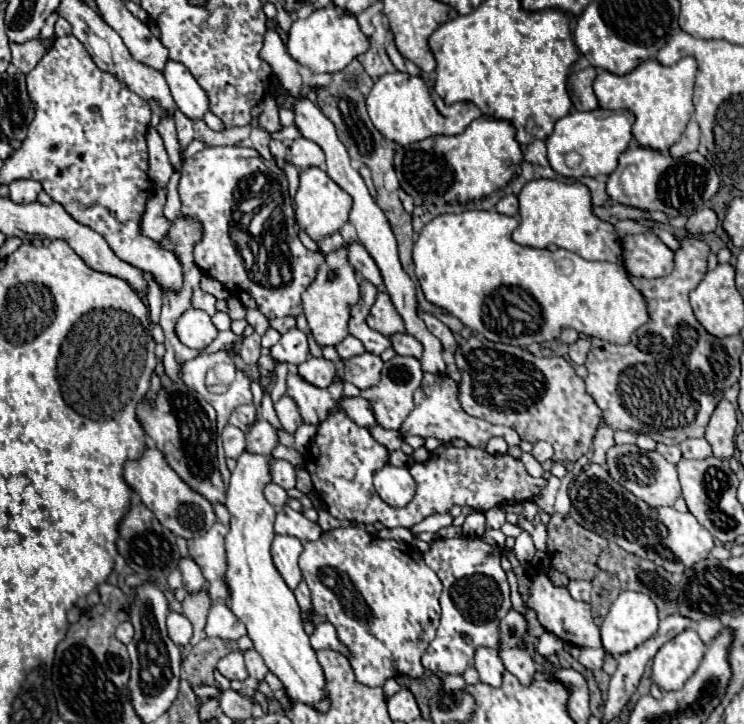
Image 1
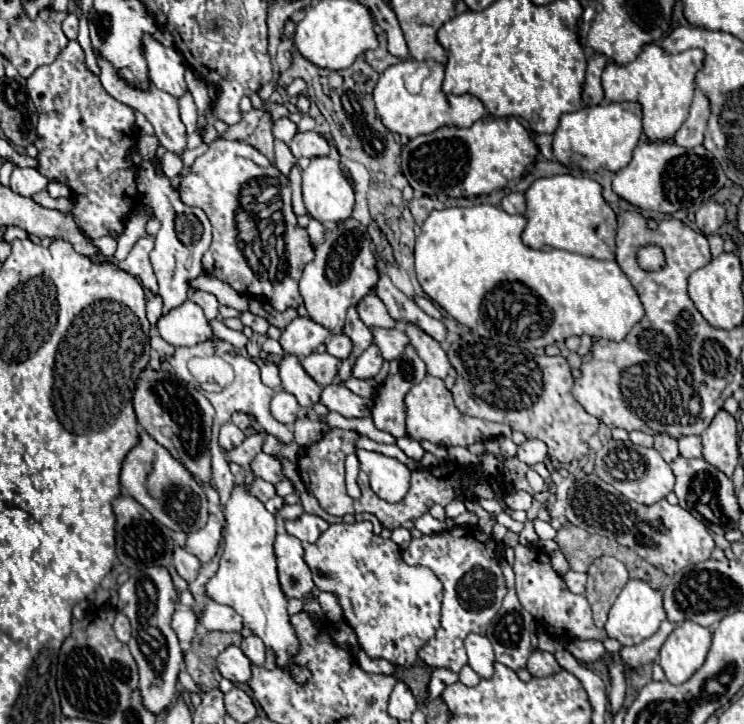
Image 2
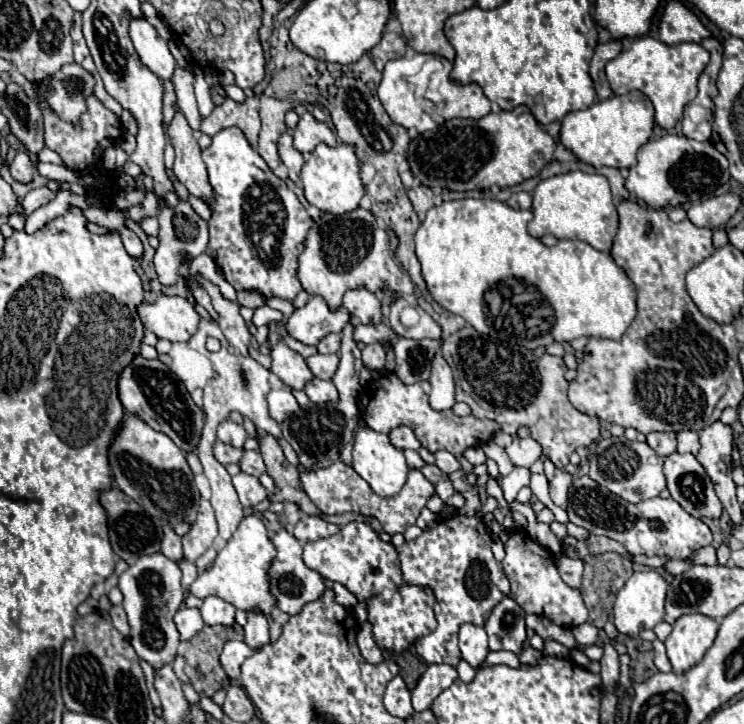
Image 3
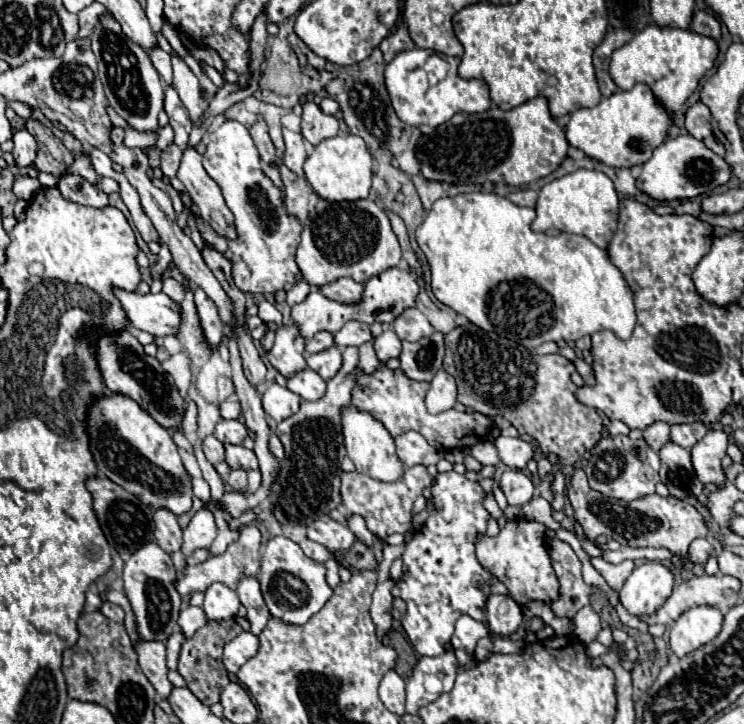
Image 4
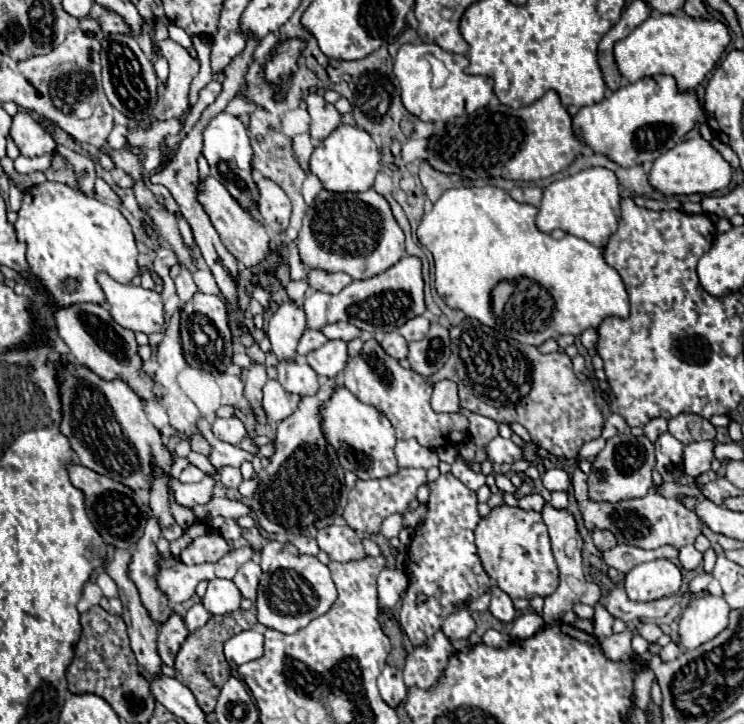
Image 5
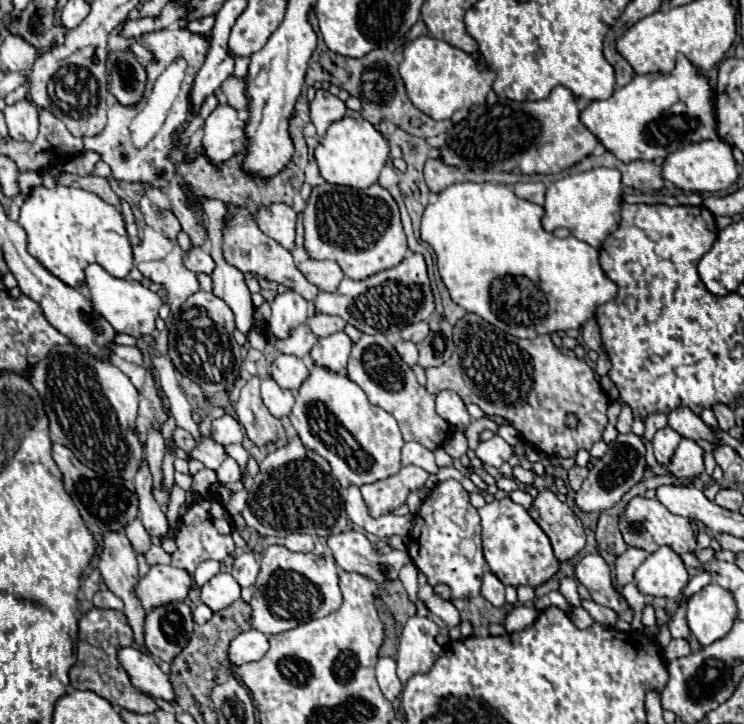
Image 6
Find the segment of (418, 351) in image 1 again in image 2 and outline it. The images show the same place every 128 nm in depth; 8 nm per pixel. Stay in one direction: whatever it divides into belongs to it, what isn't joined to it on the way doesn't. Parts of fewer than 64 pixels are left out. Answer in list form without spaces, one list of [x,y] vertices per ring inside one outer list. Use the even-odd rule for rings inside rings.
[[[372,328],[372,334],[374,334],[374,344],[380,348],[380,352],[386,360],[394,360],[410,344],[408,336],[404,336],[404,332],[400,328],[390,328],[390,330]]]

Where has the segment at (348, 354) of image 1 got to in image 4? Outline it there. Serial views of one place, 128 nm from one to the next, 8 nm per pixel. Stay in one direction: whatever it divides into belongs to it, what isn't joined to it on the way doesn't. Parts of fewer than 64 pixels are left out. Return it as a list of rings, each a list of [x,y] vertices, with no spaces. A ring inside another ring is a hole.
[[[318,332],[312,340],[306,340],[306,350],[310,354],[322,352],[322,350],[326,350],[330,346],[334,346],[334,336],[330,332]]]

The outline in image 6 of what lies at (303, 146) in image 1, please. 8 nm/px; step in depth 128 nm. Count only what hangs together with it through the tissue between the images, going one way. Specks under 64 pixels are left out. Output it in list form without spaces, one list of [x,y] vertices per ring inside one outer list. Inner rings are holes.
[[[316,90],[316,96],[310,102],[310,120],[316,126],[320,138],[326,134],[328,126],[344,118],[344,114],[346,114],[346,106],[340,98],[330,94],[328,90]]]

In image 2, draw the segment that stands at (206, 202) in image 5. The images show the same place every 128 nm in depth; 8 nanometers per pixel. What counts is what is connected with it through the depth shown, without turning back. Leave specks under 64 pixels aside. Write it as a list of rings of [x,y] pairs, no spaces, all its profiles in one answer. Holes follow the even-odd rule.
[[[96,56],[96,60],[98,60],[98,66],[100,66],[100,82],[106,88],[106,92],[110,96],[114,96],[116,100],[120,100],[120,102],[132,106],[134,110],[142,112],[152,122],[160,144],[168,150],[174,150],[174,152],[182,154],[184,144],[186,144],[186,128],[184,128],[184,124],[180,120],[180,114],[178,114],[178,100],[174,96],[168,96],[166,92],[160,92],[152,82],[150,82],[148,90],[140,90],[136,86],[124,84],[124,80],[120,80],[120,76],[116,76],[116,68],[112,68],[112,64],[108,64],[108,60],[100,60],[100,56]]]

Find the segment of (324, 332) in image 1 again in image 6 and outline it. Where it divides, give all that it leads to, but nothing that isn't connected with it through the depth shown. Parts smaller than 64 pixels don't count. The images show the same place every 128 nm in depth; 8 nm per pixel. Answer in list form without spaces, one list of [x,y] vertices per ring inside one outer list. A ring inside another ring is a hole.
[[[320,184],[312,190],[304,210],[304,248],[312,260],[334,260],[352,280],[364,280],[402,262],[408,246],[400,212],[380,184],[364,190]]]

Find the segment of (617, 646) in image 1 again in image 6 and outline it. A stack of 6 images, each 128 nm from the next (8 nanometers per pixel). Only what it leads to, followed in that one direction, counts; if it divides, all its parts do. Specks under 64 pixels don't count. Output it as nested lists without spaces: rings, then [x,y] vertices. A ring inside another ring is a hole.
[[[662,546],[638,566],[634,584],[644,596],[678,598],[688,584],[688,570],[672,548]]]

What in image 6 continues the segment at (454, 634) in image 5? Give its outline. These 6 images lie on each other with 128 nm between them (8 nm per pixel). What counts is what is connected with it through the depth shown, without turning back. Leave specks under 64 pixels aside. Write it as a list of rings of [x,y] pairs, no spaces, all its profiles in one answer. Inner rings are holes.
[[[418,574],[418,582],[420,582],[418,596],[422,602],[426,602],[432,622],[436,622],[440,628],[448,628],[448,630],[460,626],[462,620],[460,620],[460,612],[456,610],[456,606],[452,602],[442,600],[440,596],[436,596],[434,588],[426,582],[424,574]]]

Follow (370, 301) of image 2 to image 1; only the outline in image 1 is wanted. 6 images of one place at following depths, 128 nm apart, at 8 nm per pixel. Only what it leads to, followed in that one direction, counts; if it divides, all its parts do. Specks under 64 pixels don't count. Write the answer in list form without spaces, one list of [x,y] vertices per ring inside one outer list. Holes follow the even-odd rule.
[[[386,292],[378,294],[378,298],[376,298],[376,302],[370,310],[370,316],[368,316],[368,326],[378,330],[384,336],[406,332],[404,330],[404,320],[396,312],[396,308],[394,308],[394,304],[392,304],[392,300]]]

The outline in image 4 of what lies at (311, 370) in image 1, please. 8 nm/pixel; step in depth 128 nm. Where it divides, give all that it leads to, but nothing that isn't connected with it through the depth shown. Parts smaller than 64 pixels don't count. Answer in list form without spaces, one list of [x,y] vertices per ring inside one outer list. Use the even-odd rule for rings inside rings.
[[[336,346],[324,350],[324,352],[318,352],[318,354],[310,354],[306,358],[308,362],[308,368],[312,368],[314,372],[318,372],[324,380],[330,380],[338,370],[340,370],[340,364],[342,364],[342,354]]]

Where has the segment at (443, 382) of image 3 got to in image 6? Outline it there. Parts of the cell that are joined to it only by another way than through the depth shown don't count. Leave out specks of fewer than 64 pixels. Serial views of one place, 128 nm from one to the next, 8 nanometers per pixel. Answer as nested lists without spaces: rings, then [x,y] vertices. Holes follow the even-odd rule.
[[[442,390],[436,394],[436,412],[456,430],[464,430],[470,424],[470,414],[462,398],[452,390]]]

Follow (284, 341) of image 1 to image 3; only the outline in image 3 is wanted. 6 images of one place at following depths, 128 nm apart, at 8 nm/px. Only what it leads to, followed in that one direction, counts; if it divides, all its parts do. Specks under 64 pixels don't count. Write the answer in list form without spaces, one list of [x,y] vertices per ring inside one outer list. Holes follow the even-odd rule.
[[[312,296],[304,308],[296,308],[286,322],[286,332],[294,340],[316,346],[326,334],[342,332],[350,320],[346,310],[332,312],[322,296]]]

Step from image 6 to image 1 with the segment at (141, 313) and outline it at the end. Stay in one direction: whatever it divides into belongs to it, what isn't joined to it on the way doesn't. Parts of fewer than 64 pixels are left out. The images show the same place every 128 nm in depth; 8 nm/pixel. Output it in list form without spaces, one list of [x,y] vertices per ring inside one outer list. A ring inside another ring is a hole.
[[[188,308],[176,324],[176,334],[188,348],[202,350],[216,338],[218,330],[204,310]]]

